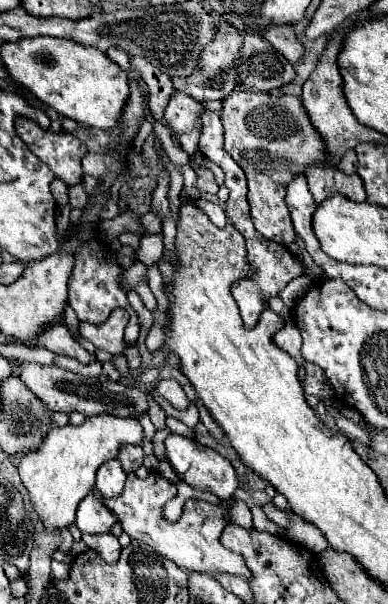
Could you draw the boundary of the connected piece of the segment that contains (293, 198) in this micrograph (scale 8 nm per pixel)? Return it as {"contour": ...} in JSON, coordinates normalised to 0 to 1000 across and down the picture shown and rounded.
{"contour":[[[773,290],[742,306],[737,336],[742,336],[747,356],[753,356],[763,386],[784,396],[784,402],[820,402],[820,396],[804,382],[804,356],[814,349],[814,336],[809,336],[804,320],[794,316],[789,293]]]}

